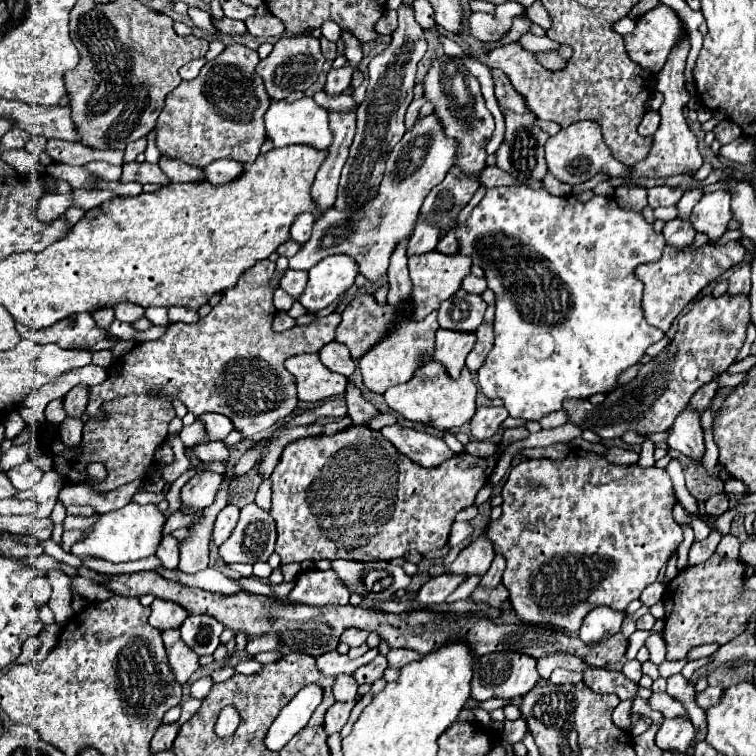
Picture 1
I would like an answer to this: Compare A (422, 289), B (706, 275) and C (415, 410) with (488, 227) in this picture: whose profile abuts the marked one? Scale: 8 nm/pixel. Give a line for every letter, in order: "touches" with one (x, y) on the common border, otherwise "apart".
A: touches (468, 255)
B: touches (643, 289)
C: touches (476, 382)

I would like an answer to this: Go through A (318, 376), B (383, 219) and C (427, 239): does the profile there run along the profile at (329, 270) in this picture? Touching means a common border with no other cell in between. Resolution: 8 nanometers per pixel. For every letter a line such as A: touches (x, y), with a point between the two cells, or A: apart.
A: apart
B: touches (338, 253)
C: apart

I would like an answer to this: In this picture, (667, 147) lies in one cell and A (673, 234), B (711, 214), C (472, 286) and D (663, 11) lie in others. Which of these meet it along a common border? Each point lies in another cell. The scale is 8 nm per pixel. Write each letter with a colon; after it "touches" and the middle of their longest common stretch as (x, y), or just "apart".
A: apart
B: apart
C: apart
D: touches (671, 54)

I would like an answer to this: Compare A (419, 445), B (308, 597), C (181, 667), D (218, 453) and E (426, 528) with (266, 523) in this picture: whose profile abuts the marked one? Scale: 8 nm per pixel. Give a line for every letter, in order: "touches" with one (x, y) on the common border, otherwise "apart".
A: apart
B: apart
C: apart
D: apart
E: touches (275, 528)

